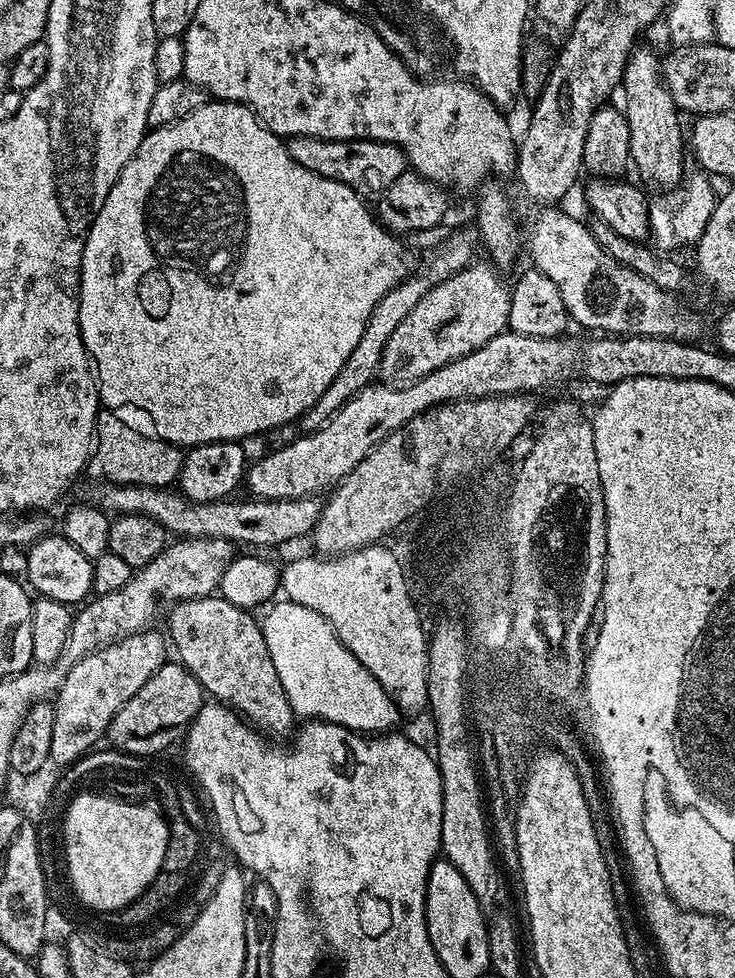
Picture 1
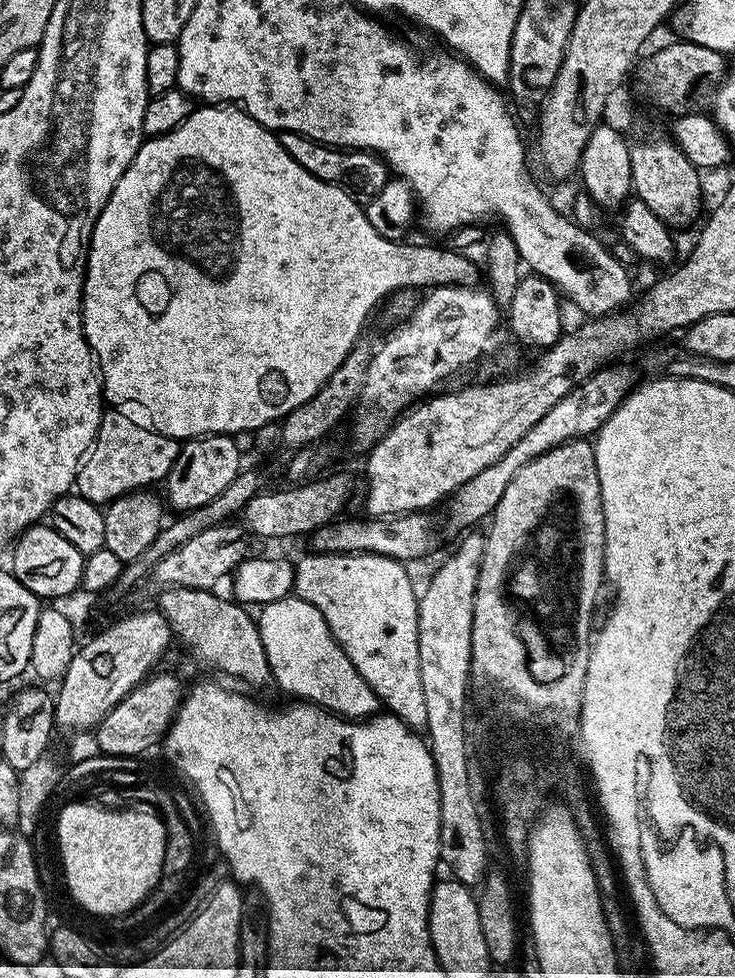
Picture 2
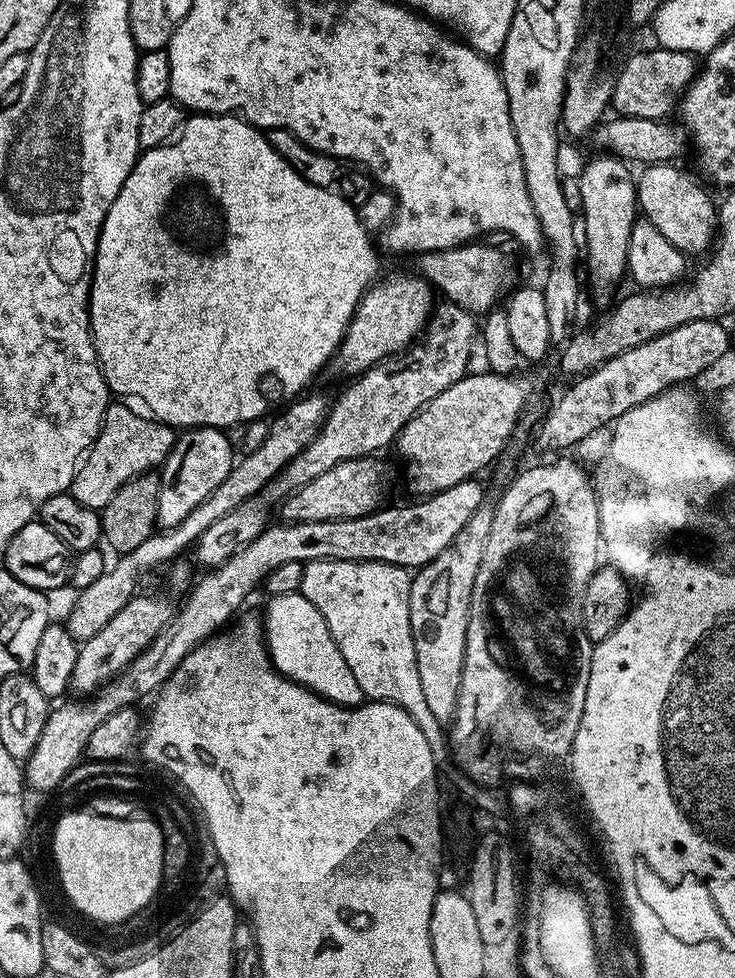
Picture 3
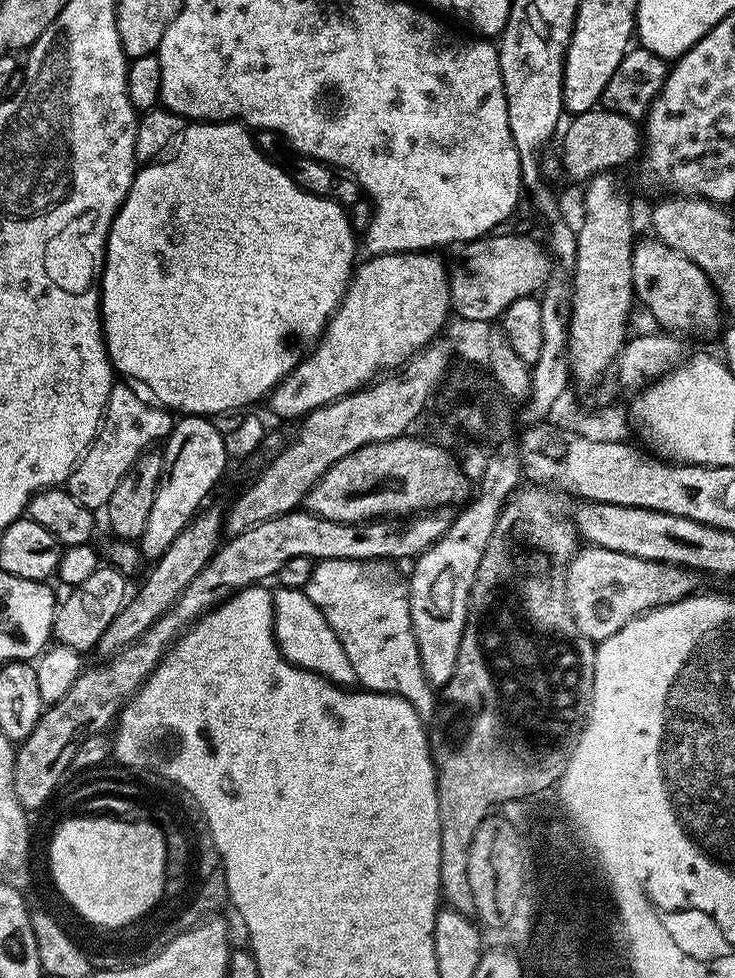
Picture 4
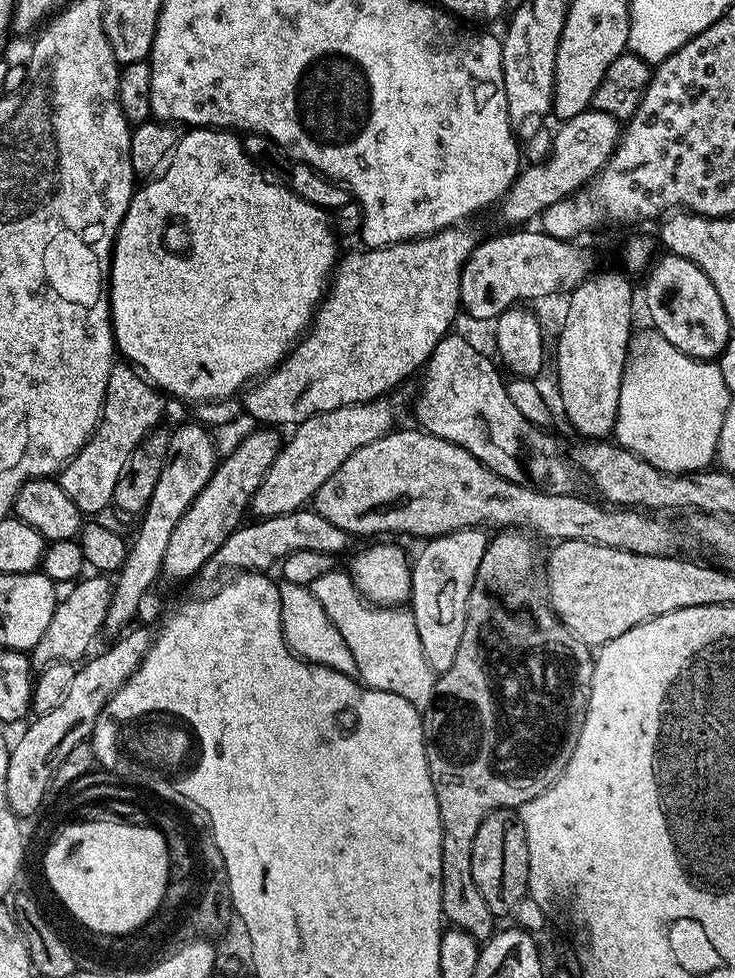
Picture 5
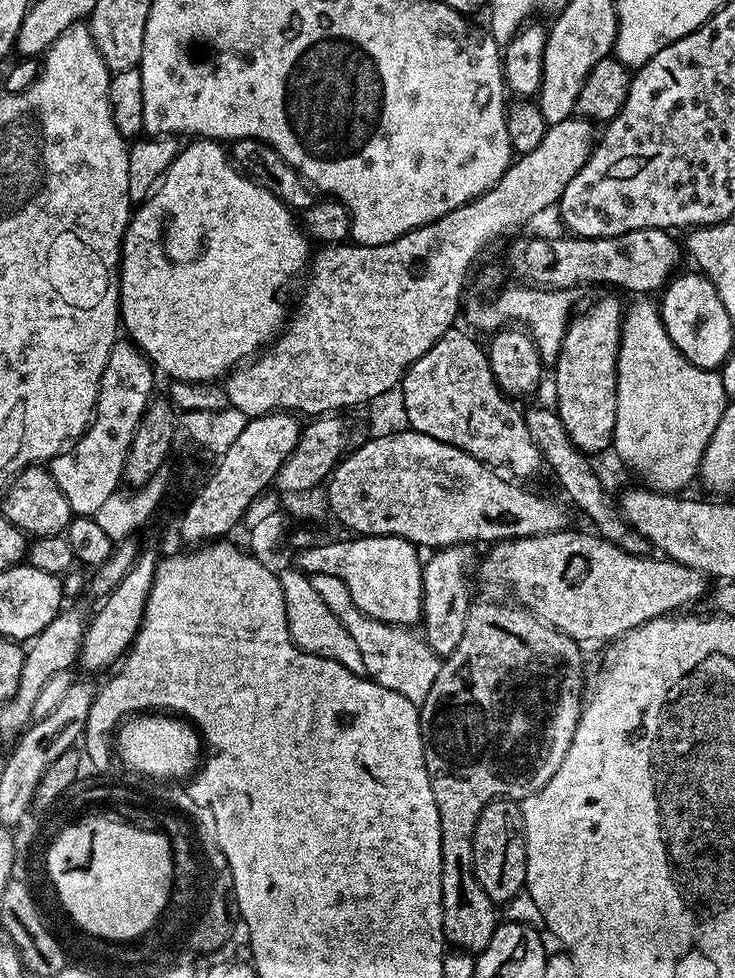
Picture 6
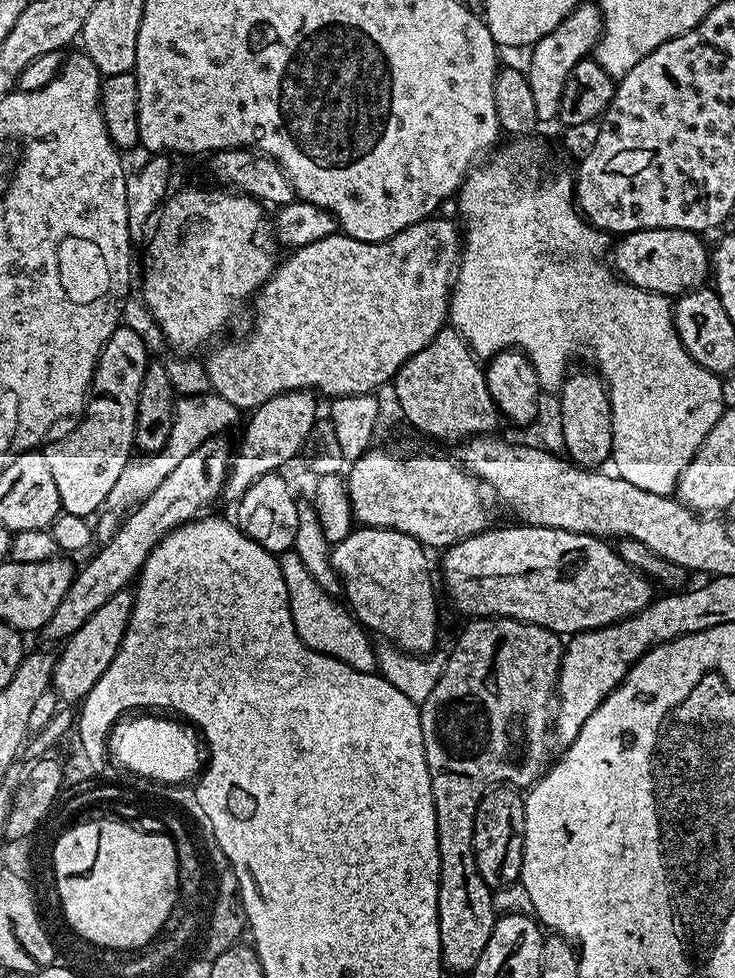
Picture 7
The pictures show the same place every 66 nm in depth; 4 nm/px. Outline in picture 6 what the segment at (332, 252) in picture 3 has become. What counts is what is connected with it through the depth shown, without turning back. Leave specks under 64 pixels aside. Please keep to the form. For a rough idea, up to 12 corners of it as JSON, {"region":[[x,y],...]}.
{"region":[[185,143],[120,245],[157,373],[227,377],[310,264],[293,209]]}

